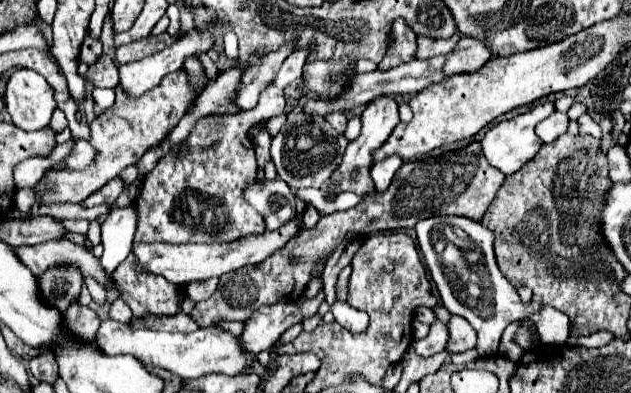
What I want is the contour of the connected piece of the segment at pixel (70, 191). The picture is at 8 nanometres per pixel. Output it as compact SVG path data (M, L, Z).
M183 69L169 73L163 77L161 85L155 89L149 89L141 97L127 97L119 87L115 87L115 103L101 115L97 115L91 121L91 145L99 151L97 161L81 171L63 169L63 171L51 171L45 175L45 189L35 187L37 201L51 205L51 203L81 203L91 193L101 189L107 181L117 177L125 167L137 163L145 151L159 145L163 137L171 133L171 129L179 123L179 119L187 113L187 105L195 101L199 93L191 89L191 83L187 81L187 73Z

